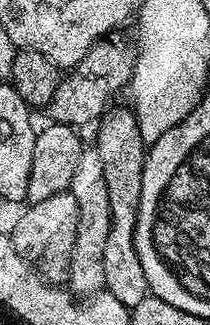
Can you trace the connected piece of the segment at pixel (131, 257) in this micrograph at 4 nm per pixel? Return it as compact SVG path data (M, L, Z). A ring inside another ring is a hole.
M128 107L106 111L99 121L101 129L97 132L95 150L100 154L103 162L103 182L107 182L107 198L111 202L111 230L107 230L106 249L103 250L103 274L105 288L115 298L119 298L126 306L138 304L144 296L150 295L147 286L147 274L143 274L143 265L139 262L139 254L135 250L135 222L139 218L139 194L143 194L143 166L147 145L139 134L137 117Z

